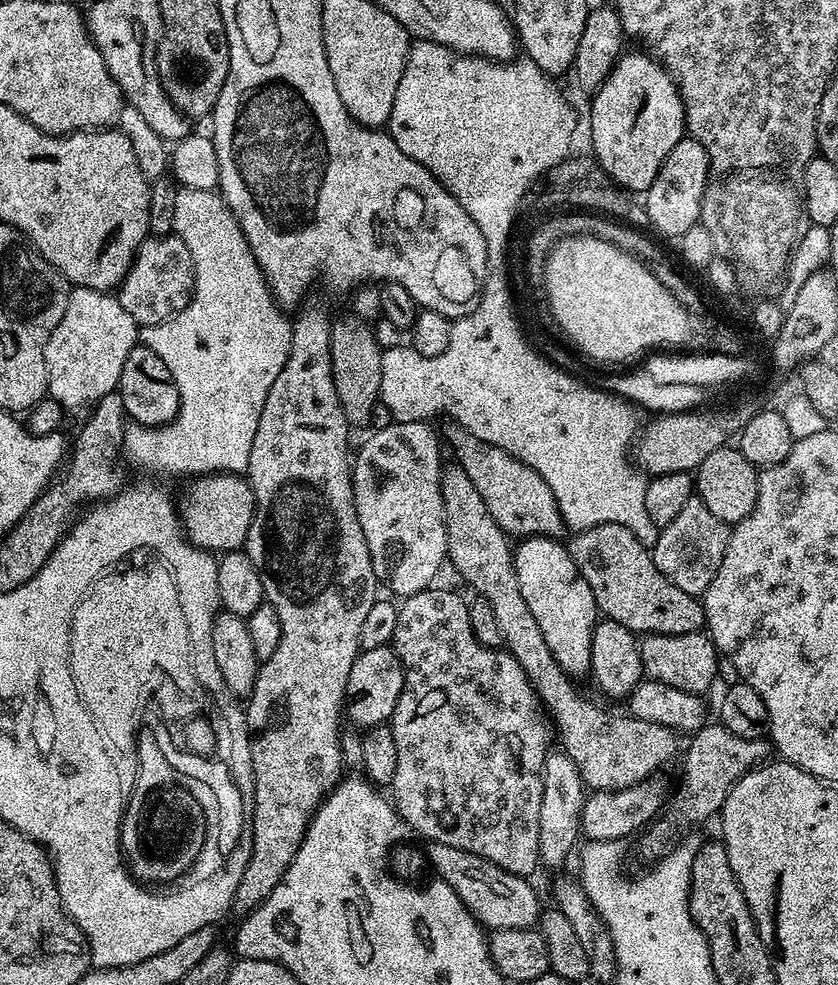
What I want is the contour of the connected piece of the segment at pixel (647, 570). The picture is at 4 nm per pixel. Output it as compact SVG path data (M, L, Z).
M603 524L575 533L568 553L590 586L597 609L607 619L622 622L637 634L680 635L698 632L705 627L704 605L697 597L678 590L652 561L651 551L628 528Z

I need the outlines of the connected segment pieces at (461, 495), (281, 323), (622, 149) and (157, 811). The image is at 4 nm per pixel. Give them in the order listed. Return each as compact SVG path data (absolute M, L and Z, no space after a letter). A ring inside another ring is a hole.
M453 464L450 467L447 465L441 471L440 484L448 538L447 559L450 564L453 564L461 578L477 591L476 594L481 599L490 602L500 633L504 635L503 647L516 659L518 666L522 666L522 670L526 670L528 680L535 688L536 695L540 697L540 701L550 715L551 723L558 733L559 747L574 762L574 766L580 772L581 780L589 789L598 792L613 792L641 784L643 780L653 779L659 773L656 771L663 764L668 764L675 758L677 733L673 732L671 728L640 720L631 714L615 716L614 713L607 712L606 709L591 704L586 697L580 696L579 690L572 685L575 684L573 677L564 672L562 666L558 666L554 654L550 654L550 646L546 646L546 638L542 638L541 627L535 621L534 614L531 613L526 598L522 597L522 590L519 589L513 545L508 539L507 533L494 522L494 518L486 508L477 487L470 481L469 475L459 464Z
M180 188L174 202L174 226L172 232L186 243L186 250L196 252L194 264L200 264L200 280L192 291L192 301L176 316L160 324L146 324L139 329L143 344L162 362L174 378L180 395L180 413L175 420L161 428L146 428L133 423L124 433L123 447L129 465L137 464L148 472L169 472L172 476L211 476L213 473L247 473L250 462L250 446L254 446L254 430L258 430L258 418L262 418L262 406L266 406L266 394L274 386L274 378L286 366L290 354L292 326L284 317L268 288L266 278L242 234L240 222L226 206L219 191L190 190Z
M628 50L621 55L610 70L609 76L591 97L592 117L588 120L588 128L592 131L591 155L602 171L612 179L612 183L628 194L647 193L666 154L670 154L670 150L674 150L674 146L678 146L678 142L686 136L684 103L680 97L677 81L673 80L659 60L653 58L647 51L639 51Z
M168 768L160 770L157 776L152 776L149 780L139 781L138 787L133 791L132 797L128 800L128 808L124 811L124 820L120 823L120 831L124 837L122 840L122 855L128 865L128 871L135 876L137 880L148 886L168 886L171 880L176 880L180 875L191 873L192 865L196 863L198 854L204 845L204 811L202 806L198 806L198 798L194 794L190 794L190 790L186 790L181 777L174 774Z

